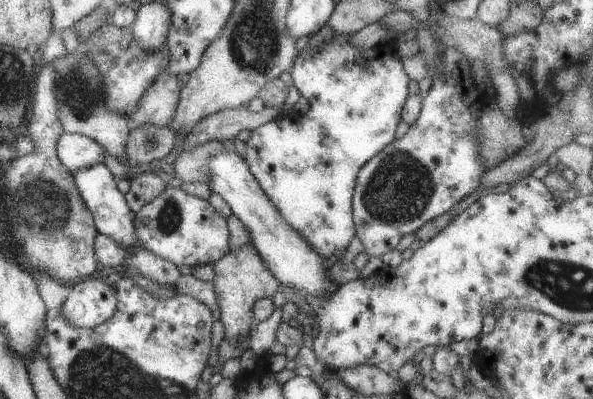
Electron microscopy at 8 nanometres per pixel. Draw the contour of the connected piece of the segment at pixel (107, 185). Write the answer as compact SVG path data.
M105 164L92 165L88 169L80 169L75 173L75 182L86 207L92 213L96 231L106 237L112 237L118 241L118 245L126 247L127 252L134 252L136 241L134 241L135 212L130 209L125 195L116 186L118 177L114 176Z

